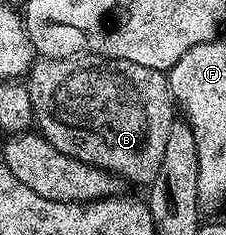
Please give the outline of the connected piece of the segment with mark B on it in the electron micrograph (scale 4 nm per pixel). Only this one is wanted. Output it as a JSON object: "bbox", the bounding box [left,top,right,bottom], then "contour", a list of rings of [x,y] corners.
{"bbox":[28,55,176,185],"contour":[[[75,55],[72,59],[47,59],[42,57],[35,62],[28,72],[28,88],[31,93],[34,122],[37,130],[57,151],[64,153],[68,157],[76,157],[80,161],[93,166],[103,167],[111,175],[122,181],[127,179],[130,183],[149,185],[158,178],[160,165],[164,165],[164,149],[168,149],[168,133],[172,129],[174,122],[176,122],[176,104],[173,95],[170,94],[169,78],[163,72],[156,69],[148,69],[148,65],[136,65],[136,61],[106,59],[102,55]]]}

